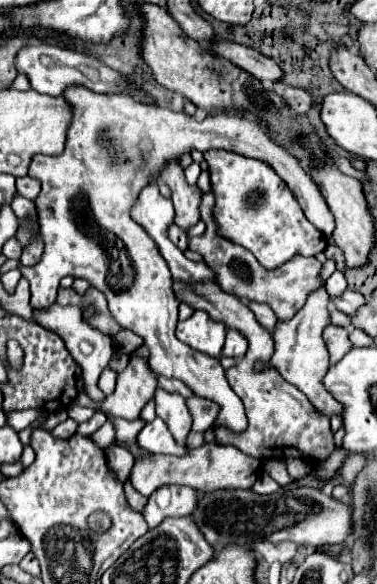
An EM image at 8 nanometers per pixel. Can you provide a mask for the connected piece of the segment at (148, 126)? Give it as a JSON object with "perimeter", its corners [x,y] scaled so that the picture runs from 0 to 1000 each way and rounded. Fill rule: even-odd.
{"perimeter":[[[210,149],[178,152],[167,166],[194,187],[172,259],[151,269],[93,265],[77,283],[77,300],[109,310],[109,330],[93,351],[109,402],[119,406],[109,447],[88,457],[50,461],[56,474],[82,488],[82,522],[93,529],[135,526],[167,474],[231,478],[284,509],[305,550],[326,563],[379,577],[395,598],[395,628],[411,639],[469,646],[491,652],[517,676],[576,687],[586,704],[565,735],[597,728],[613,738],[645,738],[655,731],[650,700],[607,663],[581,615],[538,608],[464,577],[475,512],[459,502],[454,467],[411,413],[353,378],[347,354],[374,324],[422,307],[443,279],[475,276],[480,265],[517,255],[538,262],[549,255],[602,255],[714,279],[767,317],[809,372],[862,406],[878,406],[889,382],[862,337],[793,276],[756,262],[751,252],[729,248],[703,221],[676,207],[655,207],[655,200],[581,193],[523,204],[443,183],[379,180],[321,159],[268,163]],[[310,416],[326,430],[310,426]]]}

